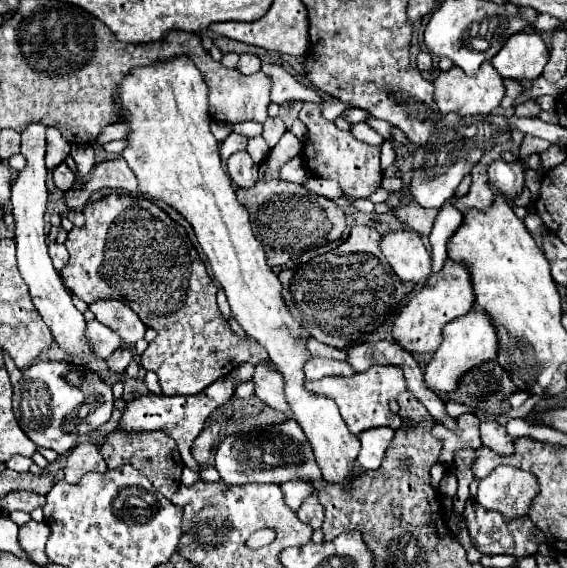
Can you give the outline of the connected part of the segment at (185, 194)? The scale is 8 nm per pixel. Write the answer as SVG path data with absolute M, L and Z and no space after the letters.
M174 57L172 61L140 67L134 69L128 77L124 77L116 93L116 101L124 105L124 121L128 121L132 129L128 135L130 147L124 149L122 157L138 179L138 191L150 195L152 199L166 201L194 227L194 233L208 257L212 273L228 297L232 317L252 339L256 339L268 351L274 369L284 377L284 397L288 401L292 419L302 427L306 439L310 441L324 479L328 483L346 481L352 475L352 463L360 451L360 439L346 429L346 423L342 421L338 407L334 405L334 401L330 401L330 397L316 395L304 387L304 365L312 357L308 351L310 335L306 333L306 329L302 329L302 325L298 325L298 321L294 321L294 317L290 317L290 311L282 301L282 285L268 267L264 247L250 229L248 209L236 199L232 181L222 167L222 159L218 155L218 141L210 131L212 119L208 115L208 85L202 73L198 73L198 67L194 65L194 61L190 61L190 57Z

